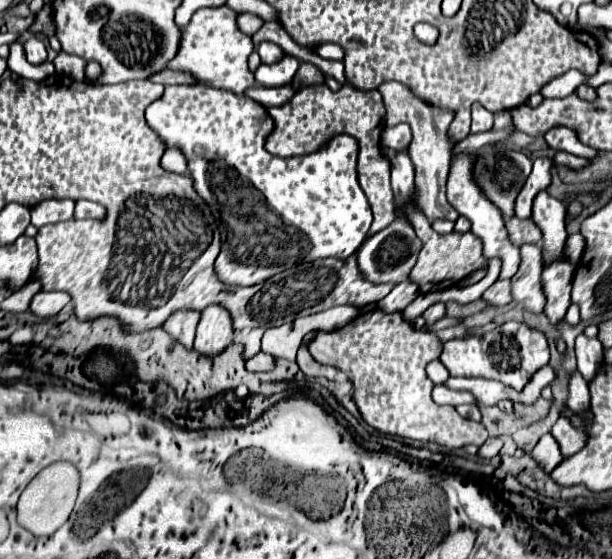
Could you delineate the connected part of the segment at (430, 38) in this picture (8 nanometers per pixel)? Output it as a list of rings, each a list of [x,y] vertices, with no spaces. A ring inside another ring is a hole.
[[[416,24],[414,26],[414,36],[420,40],[420,42],[426,42],[426,44],[434,44],[438,40],[438,28],[430,26],[430,24]]]

